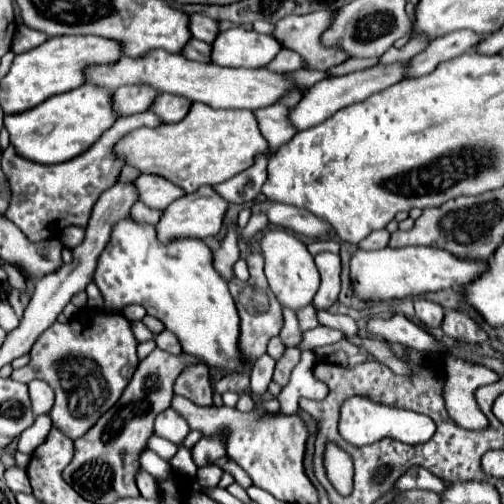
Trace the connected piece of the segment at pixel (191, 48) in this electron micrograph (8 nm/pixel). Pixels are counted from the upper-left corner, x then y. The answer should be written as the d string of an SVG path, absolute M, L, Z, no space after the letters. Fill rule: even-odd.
M189 39L189 43L183 47L181 55L185 55L187 59L193 59L193 61L209 63L209 51L211 51L209 43L203 43L203 41L197 41L197 39Z

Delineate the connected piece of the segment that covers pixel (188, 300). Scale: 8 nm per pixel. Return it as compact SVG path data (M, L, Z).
M123 219L113 227L93 279L103 293L105 311L119 313L125 305L139 303L177 335L183 353L227 375L245 371L247 361L239 349L241 319L227 283L213 269L211 249L203 241L177 239L175 243L161 245L157 243L153 225Z

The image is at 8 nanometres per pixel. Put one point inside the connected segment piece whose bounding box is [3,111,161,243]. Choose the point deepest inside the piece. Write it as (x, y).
(45, 199)

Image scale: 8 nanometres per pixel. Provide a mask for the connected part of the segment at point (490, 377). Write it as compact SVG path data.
M457 357L445 359L443 365L445 382L443 399L449 411L449 417L465 429L485 429L489 425L487 417L475 403L475 391L483 385L495 383L497 373L481 365L465 363Z

